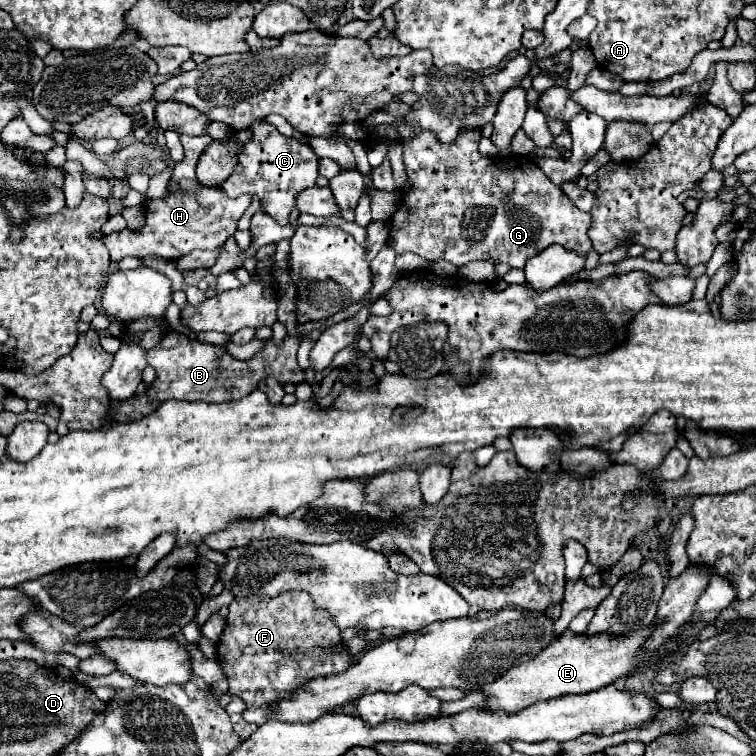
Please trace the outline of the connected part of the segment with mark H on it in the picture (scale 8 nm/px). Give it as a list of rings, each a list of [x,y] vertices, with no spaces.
[[[201,186],[199,190],[185,192],[185,190],[171,190],[165,198],[147,200],[145,208],[145,226],[139,230],[121,230],[103,236],[105,246],[109,248],[111,260],[119,262],[125,256],[161,256],[167,260],[177,260],[195,248],[199,250],[219,250],[221,242],[233,236],[237,231],[237,220],[249,208],[251,198],[239,196],[229,198],[223,188],[209,188]]]

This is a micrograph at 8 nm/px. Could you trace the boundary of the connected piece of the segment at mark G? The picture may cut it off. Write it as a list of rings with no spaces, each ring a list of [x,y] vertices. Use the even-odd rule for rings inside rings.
[[[481,130],[459,132],[451,144],[439,144],[433,132],[417,132],[411,140],[403,142],[403,164],[411,188],[403,192],[399,210],[391,216],[389,244],[397,254],[415,252],[427,262],[447,260],[455,266],[463,266],[471,260],[491,260],[507,262],[513,268],[523,268],[525,262],[545,250],[551,244],[559,244],[569,250],[579,250],[579,254],[589,254],[591,240],[587,236],[591,216],[581,212],[567,194],[555,186],[545,172],[529,156],[507,156],[485,158],[477,150],[477,138]]]

